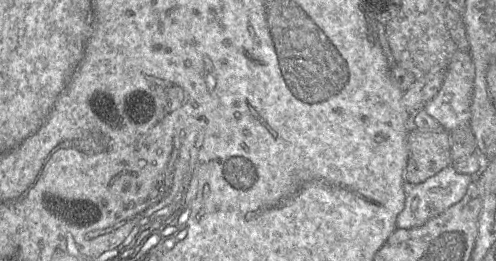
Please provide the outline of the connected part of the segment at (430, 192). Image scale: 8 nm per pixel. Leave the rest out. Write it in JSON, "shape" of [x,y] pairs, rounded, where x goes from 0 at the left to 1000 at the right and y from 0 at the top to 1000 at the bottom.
{"shape":[[[911,632],[837,713],[821,713],[817,793],[800,831],[800,874],[857,858],[925,774],[956,674],[917,655]]]}

